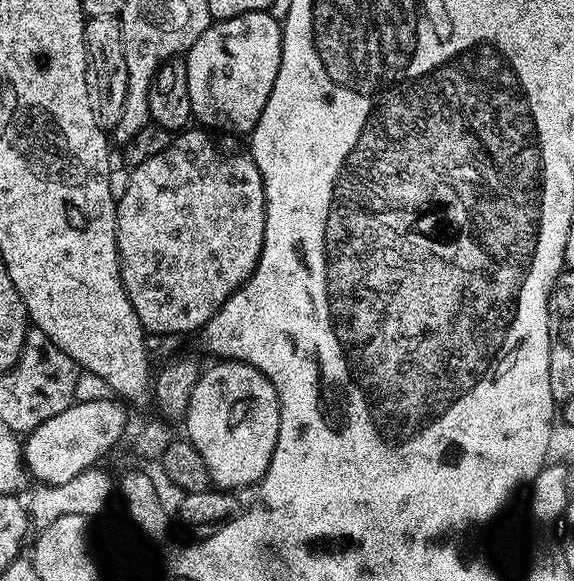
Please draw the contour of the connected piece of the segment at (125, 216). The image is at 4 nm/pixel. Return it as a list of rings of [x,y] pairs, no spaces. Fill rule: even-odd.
[[[184,130],[175,137],[176,140],[165,152],[156,152],[148,156],[136,169],[128,172],[126,190],[116,201],[116,245],[120,255],[120,277],[124,283],[126,294],[134,306],[145,333],[161,332],[164,336],[172,336],[175,332],[192,332],[203,329],[210,317],[220,311],[223,304],[249,280],[257,271],[260,262],[260,250],[266,244],[266,186],[260,177],[257,161],[251,155],[240,152],[227,152],[213,133],[208,130]]]

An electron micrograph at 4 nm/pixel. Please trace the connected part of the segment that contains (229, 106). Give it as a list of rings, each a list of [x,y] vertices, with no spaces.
[[[271,11],[251,12],[245,16],[235,16],[229,20],[213,23],[203,32],[186,53],[188,65],[188,85],[190,86],[190,106],[192,115],[198,121],[204,120],[208,130],[229,128],[232,132],[244,130],[246,134],[256,129],[258,118],[274,88],[274,78],[278,78],[278,66],[282,63],[282,24]]]

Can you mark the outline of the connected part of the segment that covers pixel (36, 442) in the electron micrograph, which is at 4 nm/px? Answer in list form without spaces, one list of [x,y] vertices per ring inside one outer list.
[[[116,398],[104,399],[73,402],[66,410],[27,433],[22,451],[25,469],[33,481],[40,480],[36,482],[41,485],[70,482],[76,475],[91,469],[99,456],[106,455],[119,442],[120,435],[128,424],[128,416],[123,408],[125,405]]]

